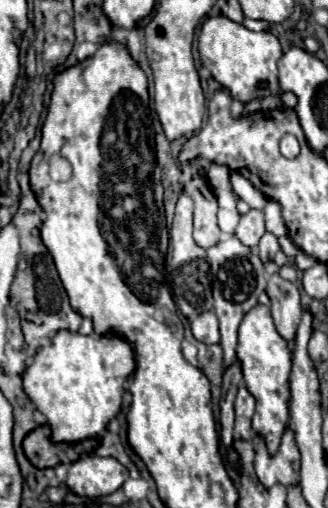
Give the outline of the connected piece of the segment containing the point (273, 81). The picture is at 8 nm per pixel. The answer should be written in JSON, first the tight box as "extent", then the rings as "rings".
{"extent":[198,16,298,108],"rings":[[[226,16],[208,18],[202,24],[198,36],[198,52],[202,64],[210,70],[216,82],[232,92],[232,98],[250,102],[252,98],[277,95],[288,108],[294,108],[298,104],[298,98],[292,92],[279,91],[277,63],[282,56],[282,48],[272,32],[252,32]]]}

